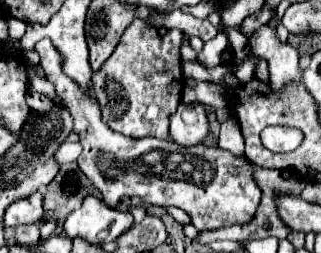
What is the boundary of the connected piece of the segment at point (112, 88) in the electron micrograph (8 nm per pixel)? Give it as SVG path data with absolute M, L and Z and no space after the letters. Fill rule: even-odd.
M136 18L126 28L112 56L98 72L94 72L92 78L92 88L102 110L102 118L112 130L132 138L170 138L170 116L176 112L184 90L180 46L180 30L168 30L160 36L158 28L152 26L148 18ZM152 104L158 104L158 114L152 114Z

